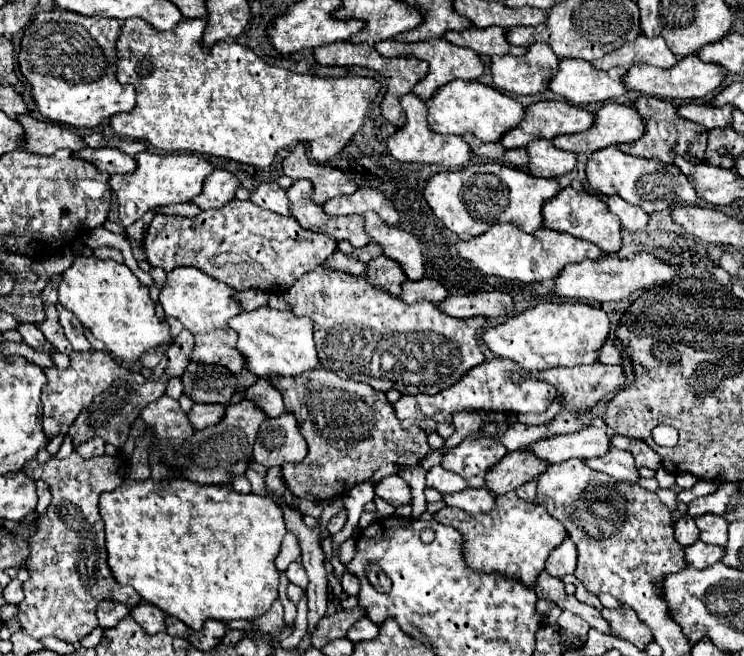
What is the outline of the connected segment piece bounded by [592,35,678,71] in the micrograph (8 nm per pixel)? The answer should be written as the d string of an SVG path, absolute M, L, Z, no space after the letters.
M640 35L634 43L622 45L620 49L610 51L608 55L604 55L600 61L594 61L592 65L608 71L610 67L630 67L636 63L648 63L654 67L672 67L676 65L676 55L668 49L668 45L662 39L648 39L646 35Z

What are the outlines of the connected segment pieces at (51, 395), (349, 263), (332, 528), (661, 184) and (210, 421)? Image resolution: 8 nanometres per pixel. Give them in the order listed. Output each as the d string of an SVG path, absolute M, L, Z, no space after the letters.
M94 351L94 353L70 353L70 369L58 369L58 367L46 367L44 371L48 373L48 383L42 389L42 425L48 437L52 439L58 433L66 433L78 413L92 403L92 397L96 393L102 393L112 385L116 379L130 379L130 373L118 365L114 357L108 357L104 351Z
M336 251L332 257L328 257L328 263L324 263L324 265L330 269L340 269L346 273L356 273L356 275L364 275L368 269L368 263L362 263L356 257L346 255L342 251Z
M342 509L336 517L330 519L330 523L328 523L328 531L330 531L330 533L338 533L338 531L346 525L346 519L348 519L348 511Z
M616 145L594 151L592 159L588 161L586 167L586 177L588 183L602 195L618 195L624 201L642 207L646 213L658 213L658 211L672 211L674 207L680 207L682 201L684 205L696 205L698 195L688 177L672 163L662 163L658 159L642 159L642 157L632 157L624 151L620 151Z
M196 403L188 413L188 417L196 429L204 429L220 423L224 417L224 409L226 405L220 403Z

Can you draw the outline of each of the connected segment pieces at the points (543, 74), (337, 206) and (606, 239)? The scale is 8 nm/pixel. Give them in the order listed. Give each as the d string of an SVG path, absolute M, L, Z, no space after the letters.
M536 43L530 45L522 57L500 55L492 57L492 77L494 83L516 95L536 95L548 89L560 57L552 53L550 45Z
M362 187L352 195L334 197L324 205L324 211L328 211L330 215L354 215L376 211L388 225L396 225L400 221L400 215L390 203L390 199L382 191L372 187Z
M572 187L560 189L558 195L548 199L542 209L542 225L552 231L570 233L578 239L586 239L594 245L598 245L604 253L616 253L620 249L620 219L610 213L608 205L602 201L600 195L592 195L588 191L576 191Z

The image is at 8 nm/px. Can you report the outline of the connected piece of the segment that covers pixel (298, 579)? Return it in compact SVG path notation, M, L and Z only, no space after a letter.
M300 561L290 563L290 567L286 569L286 575L288 575L288 579L290 579L292 583L296 583L296 585L300 585L300 587L306 589L306 585L308 585L308 575L306 575L304 565L302 565Z

